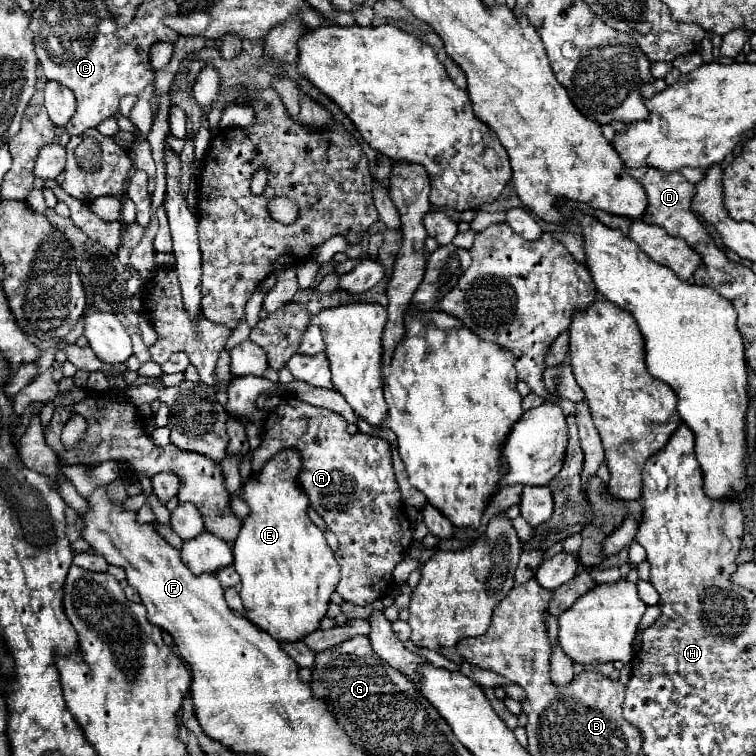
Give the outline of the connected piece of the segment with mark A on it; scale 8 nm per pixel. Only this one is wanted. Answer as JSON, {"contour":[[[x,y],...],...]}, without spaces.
{"contour":[[[293,396],[281,398],[281,404],[265,416],[263,428],[263,442],[251,456],[253,474],[281,450],[299,450],[301,472],[297,482],[309,496],[309,506],[339,540],[335,558],[341,566],[341,582],[337,592],[345,602],[357,606],[383,598],[393,586],[395,566],[413,542],[413,528],[405,518],[405,506],[391,466],[389,442],[361,432],[349,434],[347,422],[339,414],[315,408]]]}

